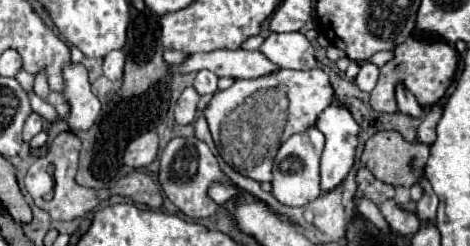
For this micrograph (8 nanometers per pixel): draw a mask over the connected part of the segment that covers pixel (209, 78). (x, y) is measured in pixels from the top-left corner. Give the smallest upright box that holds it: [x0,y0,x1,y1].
[194,70,218,94]

